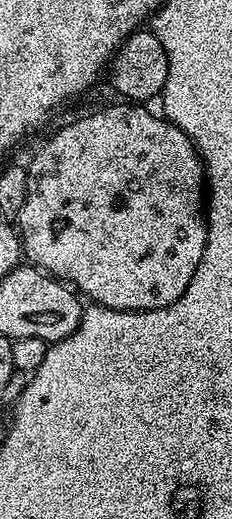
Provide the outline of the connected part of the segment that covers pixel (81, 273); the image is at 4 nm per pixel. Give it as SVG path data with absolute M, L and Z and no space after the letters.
M116 101L105 111L84 115L73 123L56 131L44 143L44 148L36 155L33 163L27 164L28 188L26 205L18 217L18 231L22 236L22 251L29 264L35 265L49 275L71 285L81 296L89 295L93 304L109 307L115 311L158 311L178 301L202 261L207 245L208 225L206 222L206 168L204 160L196 149L196 144L182 129L178 129L159 114L151 115L144 105L133 105L128 101Z

